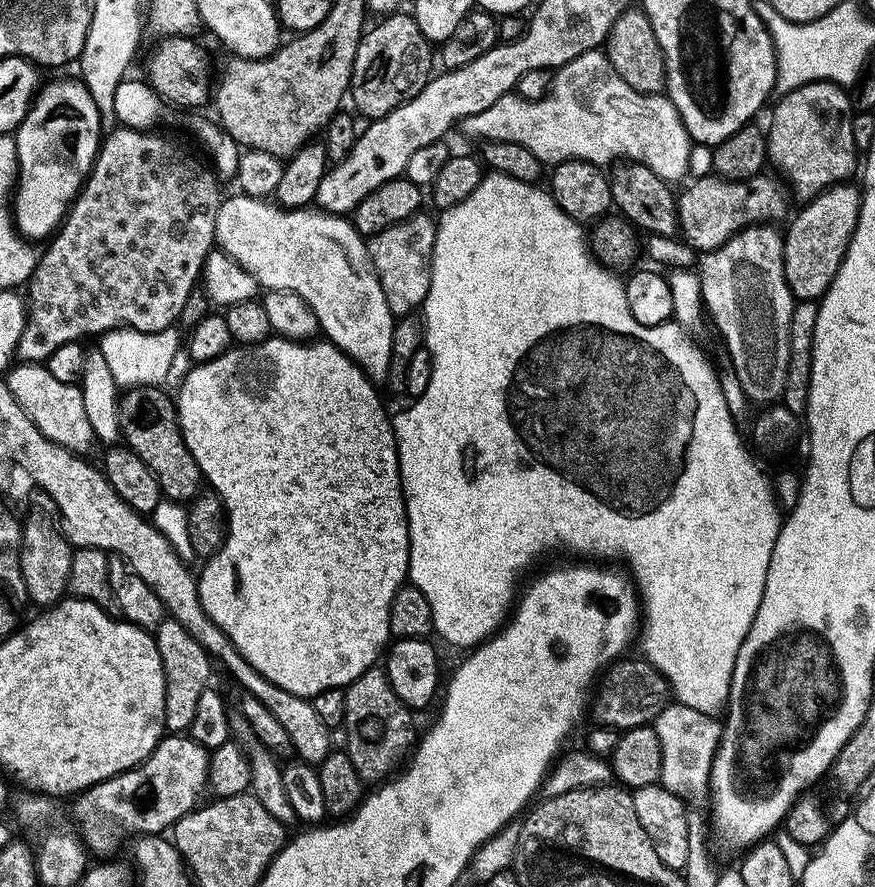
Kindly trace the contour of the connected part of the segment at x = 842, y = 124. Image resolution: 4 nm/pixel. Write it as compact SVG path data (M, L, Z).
M814 82L779 99L780 105L772 112L772 129L766 132L768 158L771 167L776 167L775 171L786 181L791 195L807 202L849 183L858 172L852 125L854 100L849 89L830 82Z

